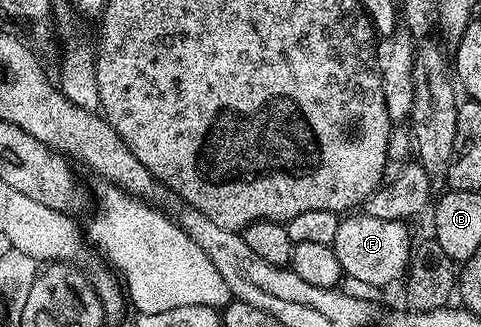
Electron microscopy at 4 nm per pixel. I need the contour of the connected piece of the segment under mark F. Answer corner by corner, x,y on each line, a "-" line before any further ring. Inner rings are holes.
347,215
340,220
333,246
337,263
341,263
344,274
365,287
388,287
398,277
400,280
406,274
413,248
408,226
401,221
373,219
366,215
351,216
355,215

